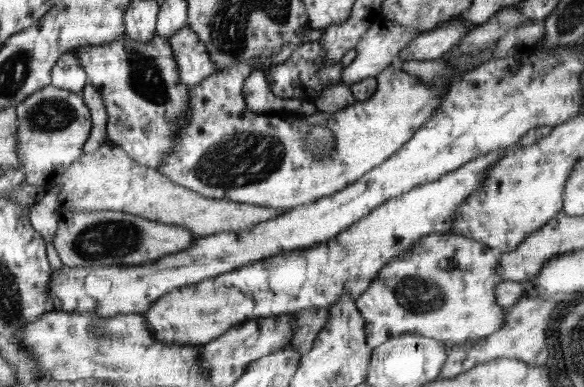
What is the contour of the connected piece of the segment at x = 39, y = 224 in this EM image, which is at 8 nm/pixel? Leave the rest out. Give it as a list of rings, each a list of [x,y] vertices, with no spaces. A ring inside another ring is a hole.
[[[55,186],[43,196],[41,202],[31,207],[30,221],[45,242],[53,242],[55,238],[58,227],[57,213],[61,209],[61,204],[58,202],[59,194],[61,194],[61,186]]]

